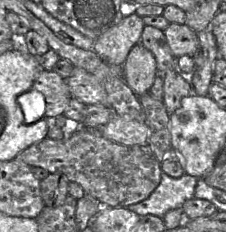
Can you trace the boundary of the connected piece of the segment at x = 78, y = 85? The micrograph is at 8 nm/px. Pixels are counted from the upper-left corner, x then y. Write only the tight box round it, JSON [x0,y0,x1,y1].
[66,62,124,106]

